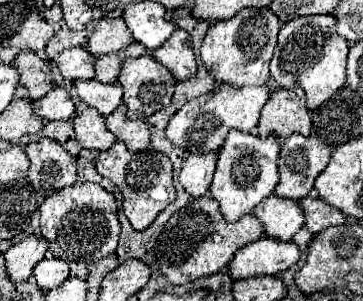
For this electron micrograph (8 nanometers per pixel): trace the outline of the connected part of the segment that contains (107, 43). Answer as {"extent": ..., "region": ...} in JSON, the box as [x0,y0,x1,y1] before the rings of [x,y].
{"extent":[87,18,133,56],"region":[[[103,18],[97,22],[95,32],[91,34],[87,48],[93,56],[103,56],[109,52],[119,52],[133,42],[127,24],[121,18]]]}

